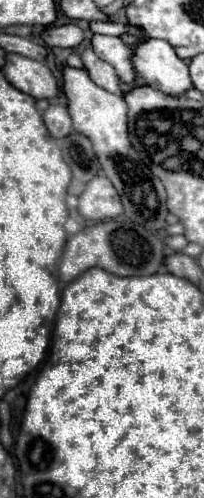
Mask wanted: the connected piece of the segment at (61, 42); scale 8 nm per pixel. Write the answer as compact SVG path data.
M54 25L42 33L42 39L50 47L72 49L72 47L78 47L82 43L84 33L78 25Z

